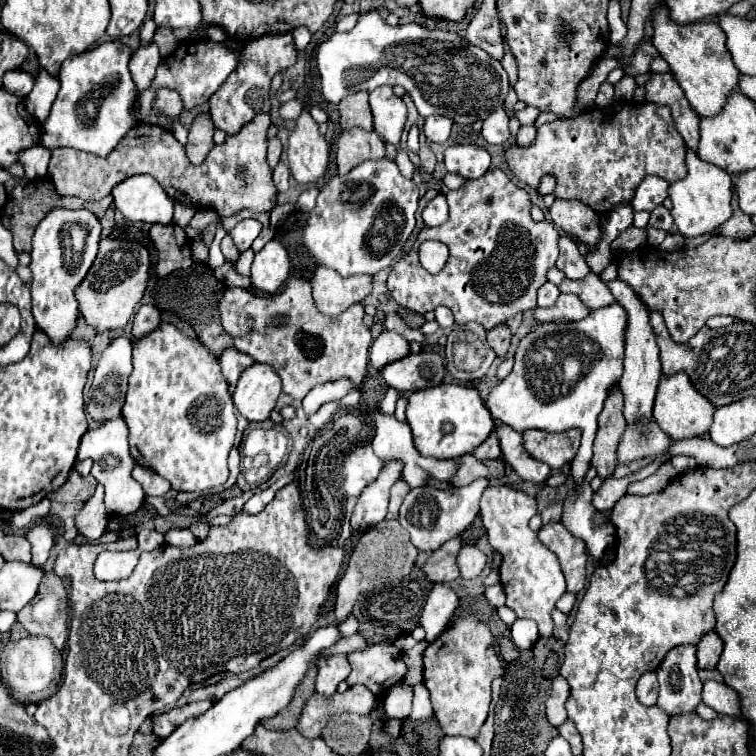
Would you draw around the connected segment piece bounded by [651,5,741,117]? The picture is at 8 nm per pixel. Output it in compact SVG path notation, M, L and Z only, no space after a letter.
M663 5L653 11L653 45L659 49L661 57L669 63L671 73L679 87L685 91L691 107L699 117L713 117L721 113L729 95L737 91L739 71L725 47L725 33L717 23L693 23L679 25L669 19L669 13Z

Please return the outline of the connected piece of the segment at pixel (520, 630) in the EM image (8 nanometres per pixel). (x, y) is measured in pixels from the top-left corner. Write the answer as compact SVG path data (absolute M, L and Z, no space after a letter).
M517 619L511 625L511 639L519 649L531 649L539 639L539 629L533 619Z

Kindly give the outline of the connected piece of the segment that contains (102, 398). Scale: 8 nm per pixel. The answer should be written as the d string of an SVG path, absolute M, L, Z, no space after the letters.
M127 337L113 339L97 363L93 385L91 385L93 395L89 395L85 407L85 411L97 423L121 415L131 369L133 369L131 339Z

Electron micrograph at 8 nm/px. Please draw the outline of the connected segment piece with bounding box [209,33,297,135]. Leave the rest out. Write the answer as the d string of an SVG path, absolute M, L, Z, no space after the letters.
M289 33L263 35L251 41L249 45L245 45L241 51L239 67L209 99L209 115L215 127L225 131L227 135L235 135L235 131L241 131L241 127L247 125L255 117L255 113L269 113L271 111L271 101L269 101L271 79L277 71L291 67L295 59L297 59L297 51L293 47L293 37Z

